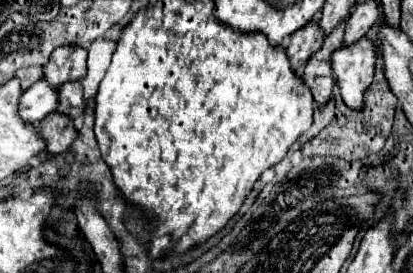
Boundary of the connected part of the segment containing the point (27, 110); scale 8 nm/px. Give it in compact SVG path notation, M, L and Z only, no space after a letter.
M46 79L36 81L20 97L20 117L30 123L42 121L58 107L58 89L50 87Z

